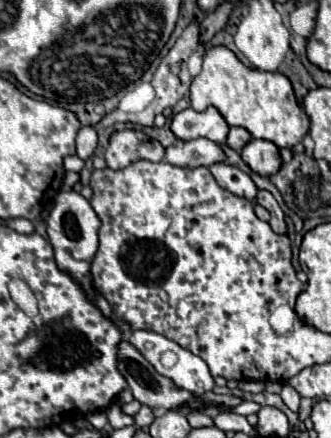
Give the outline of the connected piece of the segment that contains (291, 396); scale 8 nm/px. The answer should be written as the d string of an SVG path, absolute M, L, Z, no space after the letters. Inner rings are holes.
M284 384L280 396L289 409L295 413L298 413L301 397L295 390L293 390L293 388L287 384Z

